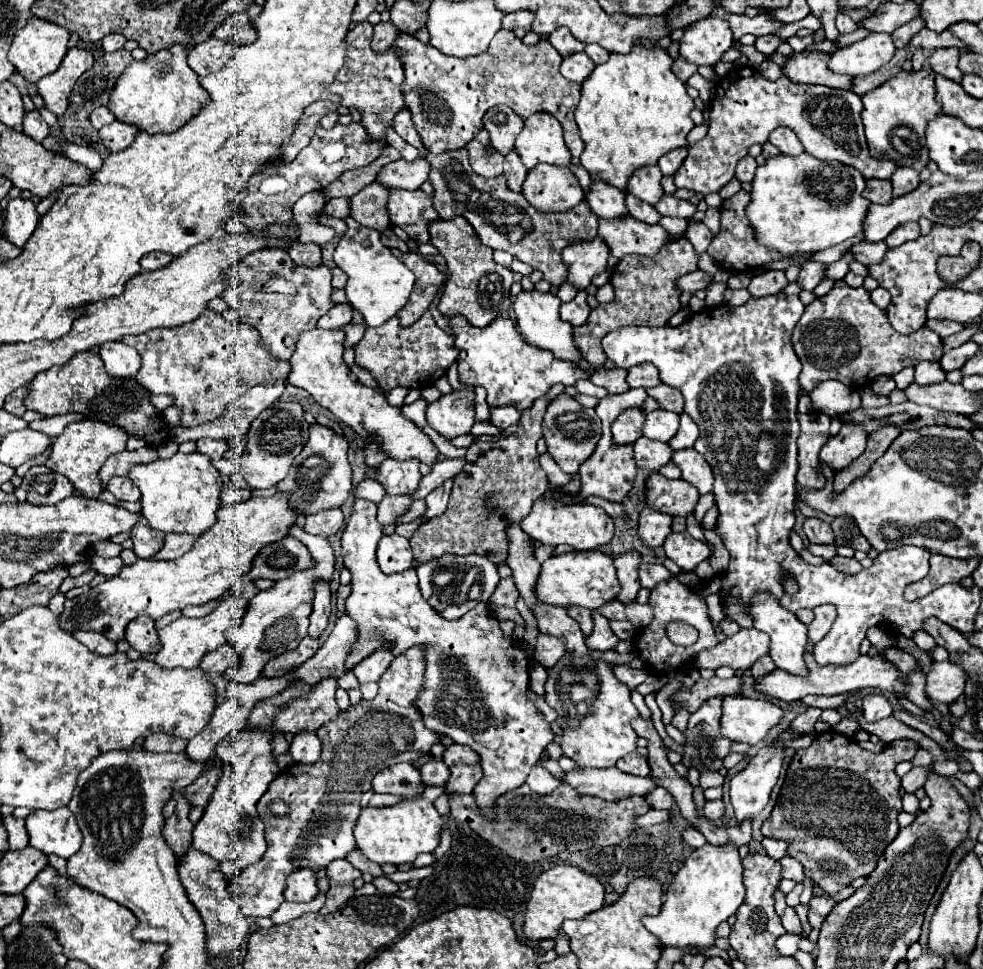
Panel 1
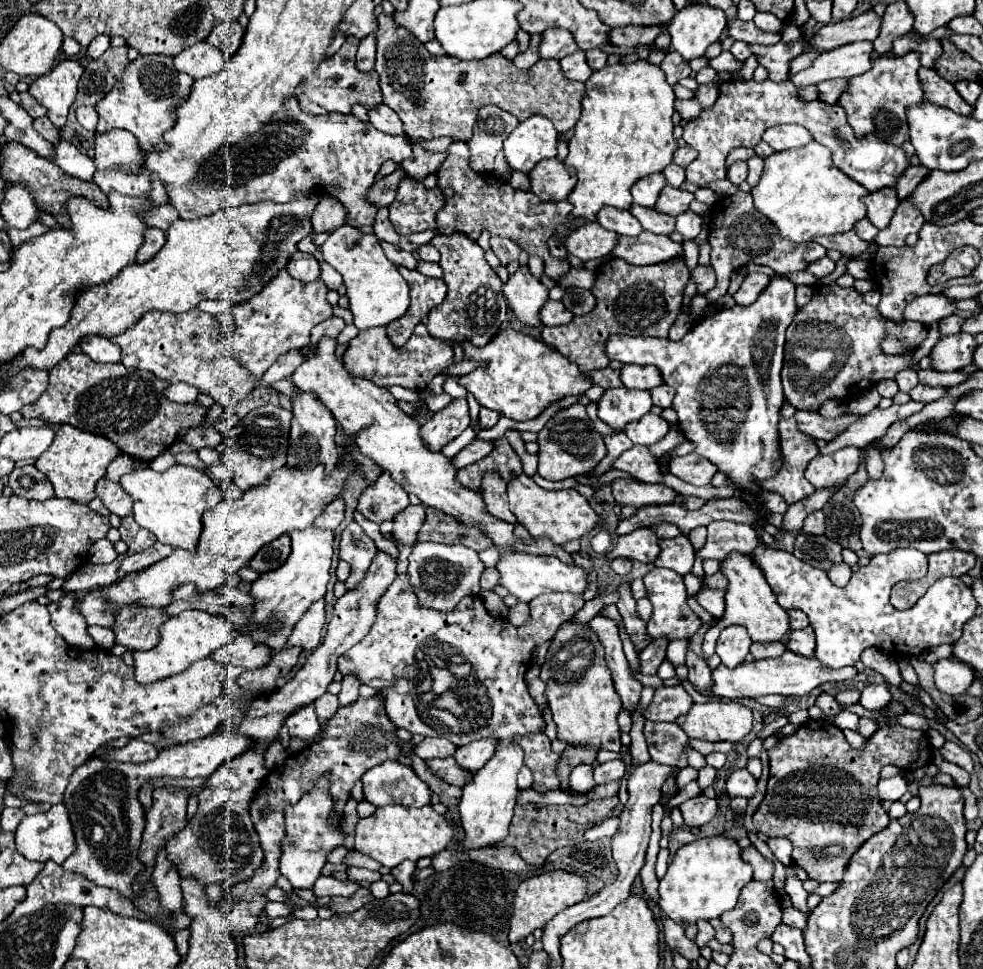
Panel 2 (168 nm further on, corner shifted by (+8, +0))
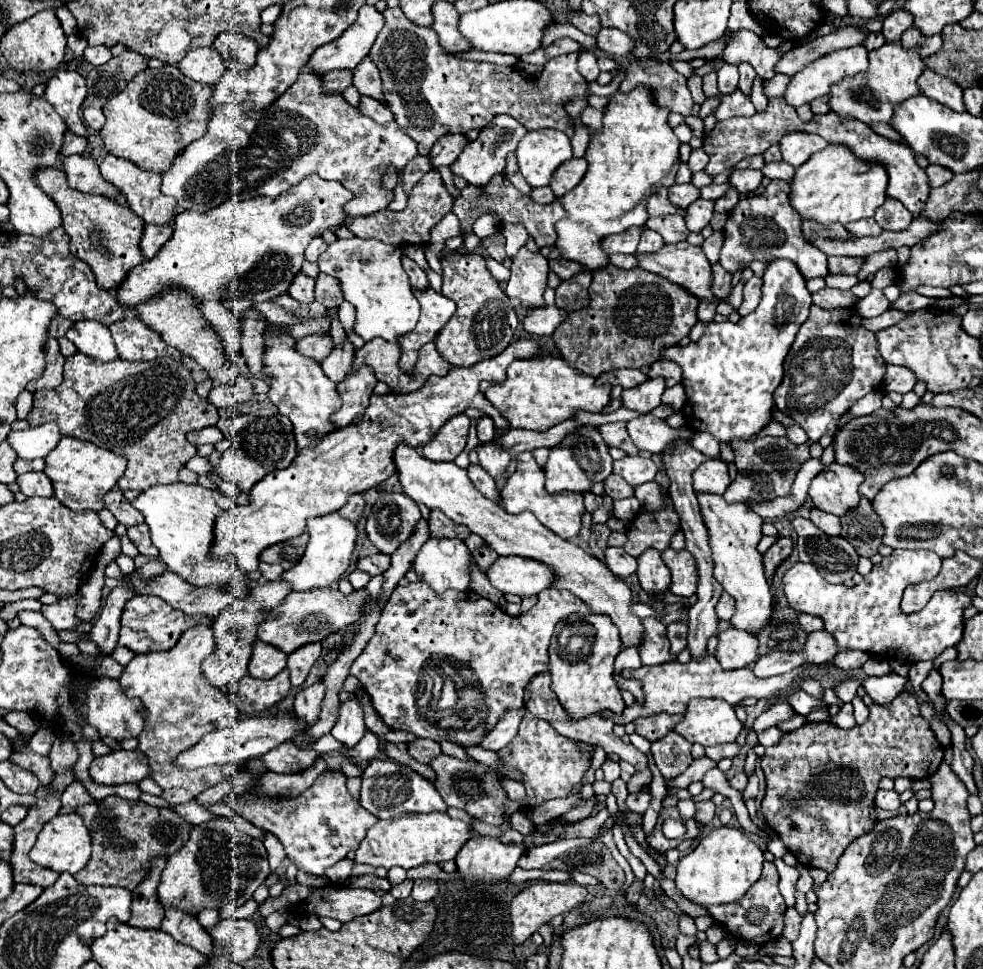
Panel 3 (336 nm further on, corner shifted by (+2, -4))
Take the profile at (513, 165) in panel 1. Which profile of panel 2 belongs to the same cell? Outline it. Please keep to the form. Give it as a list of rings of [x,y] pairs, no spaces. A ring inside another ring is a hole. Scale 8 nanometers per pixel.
[[[512,171],[512,175],[510,175],[508,183],[512,183],[512,187],[514,187],[514,189],[524,189],[524,191],[530,187],[528,175],[524,175],[522,171]]]

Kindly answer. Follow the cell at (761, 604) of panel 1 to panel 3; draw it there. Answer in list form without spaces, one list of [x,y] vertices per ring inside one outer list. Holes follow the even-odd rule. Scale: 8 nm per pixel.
[[[698,493],[700,513],[708,529],[708,541],[712,549],[714,577],[736,599],[736,613],[730,619],[730,625],[748,633],[760,633],[774,613],[770,587],[764,577],[762,555],[756,545],[762,539],[762,517],[756,515],[746,503],[726,503],[722,495],[716,493]]]

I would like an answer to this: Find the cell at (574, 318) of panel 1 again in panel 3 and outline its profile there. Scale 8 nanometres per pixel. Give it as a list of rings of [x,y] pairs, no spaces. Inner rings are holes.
[[[556,305],[540,307],[540,309],[534,309],[534,311],[528,311],[522,325],[532,335],[552,335],[554,329],[566,319],[566,315],[568,313],[558,309]]]

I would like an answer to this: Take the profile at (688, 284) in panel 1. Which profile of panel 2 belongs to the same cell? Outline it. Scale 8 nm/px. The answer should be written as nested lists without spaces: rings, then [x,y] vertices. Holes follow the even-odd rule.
[[[698,265],[694,271],[692,271],[692,279],[696,283],[696,289],[700,295],[704,295],[706,291],[710,291],[716,283],[716,277],[714,277],[714,271],[712,267],[704,267],[704,265]]]

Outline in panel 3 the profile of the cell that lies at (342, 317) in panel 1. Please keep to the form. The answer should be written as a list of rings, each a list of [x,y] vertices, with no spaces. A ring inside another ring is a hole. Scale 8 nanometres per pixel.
[[[346,341],[342,347],[334,347],[334,351],[322,361],[322,369],[326,377],[330,377],[334,383],[344,381],[352,373],[352,357],[354,357],[354,347],[350,341]]]

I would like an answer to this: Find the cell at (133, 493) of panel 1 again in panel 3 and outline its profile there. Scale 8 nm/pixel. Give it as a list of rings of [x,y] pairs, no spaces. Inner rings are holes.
[[[112,489],[110,493],[106,493],[104,501],[106,501],[106,509],[112,511],[112,515],[118,519],[118,523],[122,523],[126,527],[144,523],[144,515],[138,509],[134,509],[130,501],[126,501],[126,497],[122,495],[120,489]]]

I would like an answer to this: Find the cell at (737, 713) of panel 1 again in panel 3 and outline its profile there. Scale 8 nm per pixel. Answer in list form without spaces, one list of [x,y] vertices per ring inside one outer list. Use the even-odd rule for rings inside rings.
[[[690,699],[680,723],[674,731],[690,743],[720,745],[736,741],[742,731],[734,707],[720,699]]]

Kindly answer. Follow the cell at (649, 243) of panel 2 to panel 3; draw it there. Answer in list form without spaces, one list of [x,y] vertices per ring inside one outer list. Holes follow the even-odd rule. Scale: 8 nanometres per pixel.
[[[686,241],[682,243],[674,243],[674,245],[664,245],[658,253],[648,253],[648,255],[640,255],[636,253],[640,259],[640,267],[666,277],[668,281],[684,287],[688,293],[692,293],[698,301],[708,301],[708,303],[718,303],[718,297],[714,297],[710,285],[712,285],[712,269],[710,263],[702,251],[702,247],[694,247]]]

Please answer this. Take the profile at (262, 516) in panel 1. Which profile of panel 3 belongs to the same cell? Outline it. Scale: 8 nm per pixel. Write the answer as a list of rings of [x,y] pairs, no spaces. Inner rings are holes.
[[[518,339],[510,343],[502,355],[476,363],[474,367],[450,367],[446,375],[430,377],[424,387],[412,393],[374,395],[370,399],[370,407],[364,413],[364,419],[358,425],[336,429],[328,433],[316,447],[302,449],[290,467],[272,471],[266,475],[266,479],[262,479],[262,483],[254,485],[250,491],[250,505],[234,505],[230,511],[222,513],[214,529],[216,539],[212,545],[212,555],[226,557],[234,553],[246,571],[258,571],[258,557],[266,547],[302,535],[308,517],[338,511],[346,505],[350,495],[378,487],[396,473],[394,451],[400,443],[406,443],[414,449],[424,447],[448,419],[464,413],[468,407],[484,411],[492,417],[497,429],[509,431],[508,421],[484,397],[480,383],[504,381],[506,369],[514,359],[534,359],[538,355],[538,341]]]

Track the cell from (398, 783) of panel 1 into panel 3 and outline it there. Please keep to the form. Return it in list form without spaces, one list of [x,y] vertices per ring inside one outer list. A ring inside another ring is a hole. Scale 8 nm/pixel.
[[[374,759],[362,771],[362,789],[360,789],[360,805],[376,815],[378,819],[392,819],[402,813],[432,813],[446,811],[446,803],[436,791],[436,787],[412,771],[410,767],[396,763],[392,759]]]

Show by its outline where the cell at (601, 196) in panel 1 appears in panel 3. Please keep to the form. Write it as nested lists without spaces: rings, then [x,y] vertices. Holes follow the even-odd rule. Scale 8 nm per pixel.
[[[646,229],[642,233],[640,245],[638,245],[638,253],[656,253],[662,245],[664,245],[664,239],[658,233],[654,233],[652,229]]]

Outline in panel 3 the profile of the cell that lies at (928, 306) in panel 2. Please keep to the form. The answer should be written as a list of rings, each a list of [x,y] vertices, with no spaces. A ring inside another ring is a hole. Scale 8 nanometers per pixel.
[[[884,311],[878,317],[862,319],[862,327],[866,327],[866,329],[876,333],[876,331],[882,331],[882,329],[890,327],[892,323],[898,323],[898,319],[902,319],[902,317],[906,317],[906,313],[902,313],[902,311]]]

